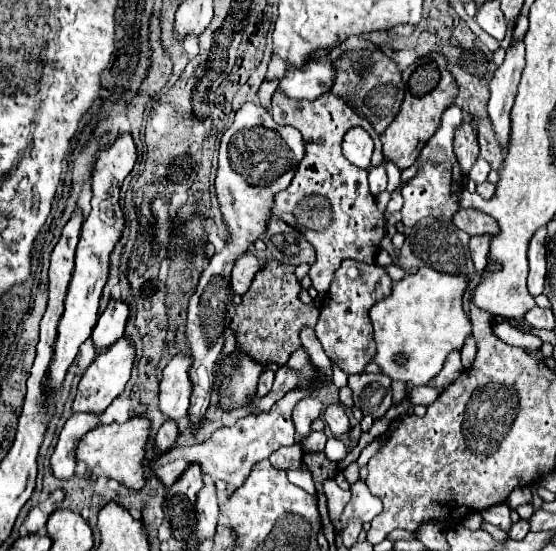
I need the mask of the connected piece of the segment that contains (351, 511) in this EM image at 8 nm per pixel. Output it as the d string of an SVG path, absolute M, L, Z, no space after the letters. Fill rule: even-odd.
M356 481L350 487L350 491L352 491L352 499L340 517L342 529L346 529L346 523L354 517L366 523L366 521L372 521L382 511L382 501L378 497L374 497L362 481Z

